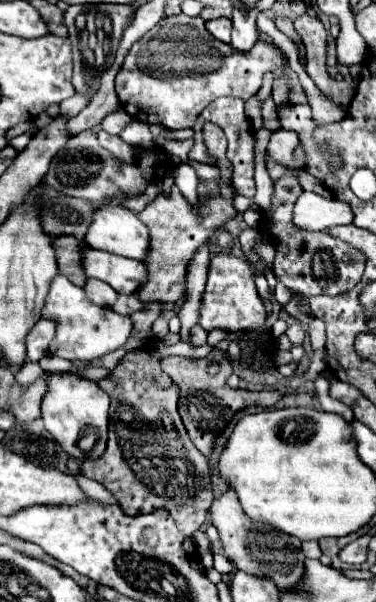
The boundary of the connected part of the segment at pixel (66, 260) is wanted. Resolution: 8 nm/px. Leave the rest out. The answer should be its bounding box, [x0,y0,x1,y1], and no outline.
[53,236,85,286]

